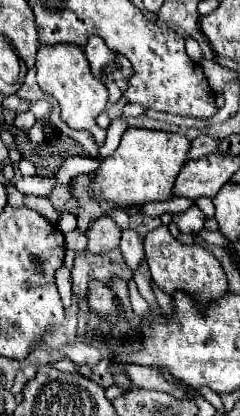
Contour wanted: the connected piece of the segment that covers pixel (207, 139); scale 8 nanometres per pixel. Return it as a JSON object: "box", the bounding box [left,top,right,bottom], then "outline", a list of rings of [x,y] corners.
{"box":[187,136,219,160],"outline":[[[199,136],[199,138],[191,140],[191,148],[187,152],[187,158],[197,160],[197,158],[203,158],[203,156],[209,156],[217,146],[219,146],[219,140],[211,138],[211,136]]]}

